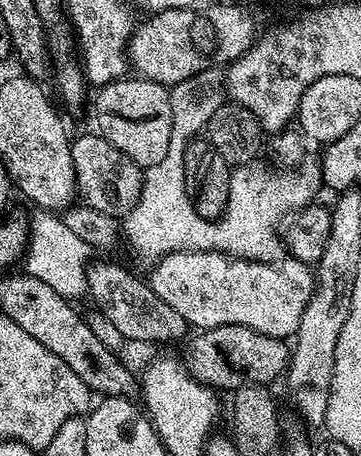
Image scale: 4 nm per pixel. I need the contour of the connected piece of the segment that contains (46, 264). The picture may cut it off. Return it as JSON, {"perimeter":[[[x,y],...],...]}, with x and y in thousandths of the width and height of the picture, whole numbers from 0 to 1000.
{"perimeter":[[[100,461],[83,474],[78,548],[72,555],[75,603],[105,610],[161,645],[186,654],[233,649],[244,638],[244,586],[249,546],[197,504],[175,480],[141,463]]]}

